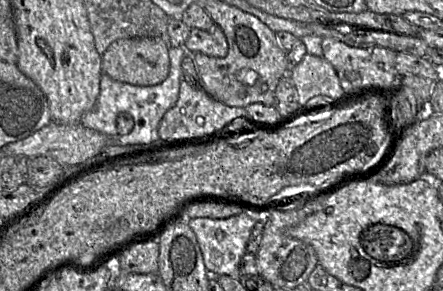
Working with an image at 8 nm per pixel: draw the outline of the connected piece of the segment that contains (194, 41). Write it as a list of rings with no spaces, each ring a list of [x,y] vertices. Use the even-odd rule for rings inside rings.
[[[216,24],[208,31],[191,29],[184,48],[190,54],[199,52],[215,58],[224,58],[228,54],[228,43],[222,30]]]

